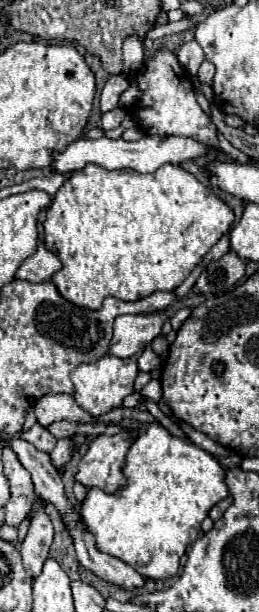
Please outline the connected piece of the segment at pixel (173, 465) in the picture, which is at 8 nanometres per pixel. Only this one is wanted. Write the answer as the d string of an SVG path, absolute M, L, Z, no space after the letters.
M152 423L148 425L146 433L140 433L138 439L126 453L122 473L126 477L126 485L114 493L106 493L100 487L90 487L86 499L80 505L80 521L84 523L86 531L94 535L96 547L102 553L108 553L130 567L134 567L140 575L166 581L178 573L180 557L186 553L186 547L198 537L200 523L208 517L208 511L228 497L228 487L224 483L224 469L220 463L200 449L198 445L178 439L170 435L162 425Z

